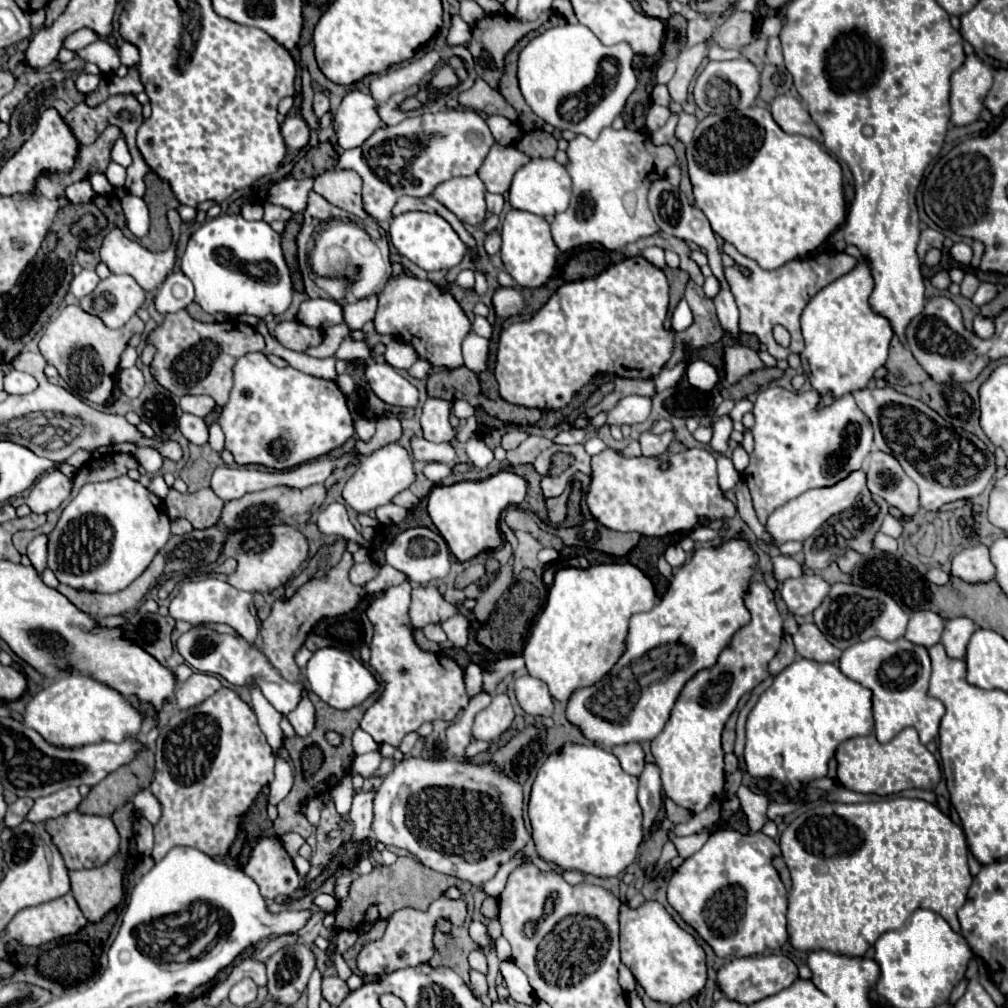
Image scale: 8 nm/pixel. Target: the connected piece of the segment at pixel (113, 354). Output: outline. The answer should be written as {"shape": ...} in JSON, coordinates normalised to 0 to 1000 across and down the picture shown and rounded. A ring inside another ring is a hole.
{"shape":[[[77,302],[65,304],[46,325],[40,335],[40,349],[48,361],[56,363],[60,373],[67,379],[71,391],[93,401],[103,401],[113,385],[113,371],[119,353],[133,329],[141,329],[143,319],[133,313],[125,323],[111,327],[97,313],[83,310]]]}

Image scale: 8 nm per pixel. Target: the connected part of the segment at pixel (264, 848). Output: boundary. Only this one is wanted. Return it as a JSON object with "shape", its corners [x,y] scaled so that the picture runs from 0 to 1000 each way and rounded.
{"shape":[[[278,831],[258,833],[250,845],[248,855],[242,859],[242,865],[252,871],[262,891],[272,893],[278,887],[294,885],[298,879],[298,869]]]}

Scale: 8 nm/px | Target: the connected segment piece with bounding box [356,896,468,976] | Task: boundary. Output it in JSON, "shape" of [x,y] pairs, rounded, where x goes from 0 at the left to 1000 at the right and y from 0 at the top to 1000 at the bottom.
{"shape":[[[435,891],[433,895],[427,897],[427,901],[423,905],[417,905],[417,903],[411,903],[411,901],[399,901],[399,903],[393,903],[387,913],[385,913],[385,921],[383,921],[383,927],[377,931],[377,933],[371,933],[371,935],[365,935],[359,938],[355,950],[353,950],[353,956],[355,956],[355,962],[359,966],[371,966],[371,968],[377,968],[377,966],[387,966],[391,962],[397,962],[397,960],[405,960],[405,958],[417,958],[417,956],[425,956],[427,950],[431,948],[431,935],[429,935],[429,929],[431,929],[431,915],[437,911],[437,909],[458,909],[458,913],[462,913],[464,909],[464,901],[462,901],[462,893],[454,891],[454,893],[448,893],[448,891]]]}

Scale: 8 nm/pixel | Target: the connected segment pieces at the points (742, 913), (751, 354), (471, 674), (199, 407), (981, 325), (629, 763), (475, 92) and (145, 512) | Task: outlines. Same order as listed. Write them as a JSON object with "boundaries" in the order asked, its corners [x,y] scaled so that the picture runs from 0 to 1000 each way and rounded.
{"boundaries":[[[[708,817],[702,827],[704,829],[700,837],[690,847],[681,851],[673,863],[669,863],[663,875],[663,895],[677,909],[677,913],[683,915],[706,938],[706,942],[714,950],[736,950],[774,942],[778,937],[782,937],[782,885],[774,871],[774,865],[766,857],[766,851],[776,849],[774,839],[758,825],[736,827],[714,817]]],[[[734,341],[720,345],[718,355],[720,355],[720,375],[718,375],[718,379],[722,383],[734,379],[734,375],[738,375],[744,369],[758,365],[752,349],[746,347],[746,345],[734,343]]],[[[466,659],[466,661],[460,665],[460,679],[462,679],[464,690],[472,690],[472,688],[478,687],[480,675],[478,675],[478,665],[476,665],[474,659]]],[[[181,393],[179,403],[181,403],[181,409],[202,415],[206,409],[212,407],[214,401],[212,401],[212,397],[208,393]]],[[[968,312],[968,313],[966,313],[966,329],[968,329],[970,333],[980,335],[980,333],[986,331],[986,319],[984,319],[982,315],[976,315],[976,313]]],[[[633,736],[609,740],[607,748],[615,754],[619,766],[623,766],[627,770],[635,770],[637,768],[637,764],[639,764],[639,746],[637,746]]],[[[476,77],[470,81],[470,85],[468,85],[466,89],[458,91],[458,93],[454,95],[454,99],[456,99],[458,105],[464,105],[464,107],[468,107],[468,109],[472,109],[472,111],[480,111],[480,113],[484,113],[484,115],[496,113],[496,115],[502,115],[502,117],[508,119],[508,121],[512,121],[512,117],[514,117],[512,109],[500,99],[500,95],[498,95],[494,89],[486,87],[486,85],[484,85],[480,79],[476,79]]],[[[119,472],[107,478],[85,480],[79,490],[63,504],[56,524],[48,530],[48,563],[56,569],[62,579],[75,585],[89,587],[119,587],[129,581],[151,558],[159,544],[169,534],[169,514],[163,498],[155,494],[145,482],[127,472]]]]}

